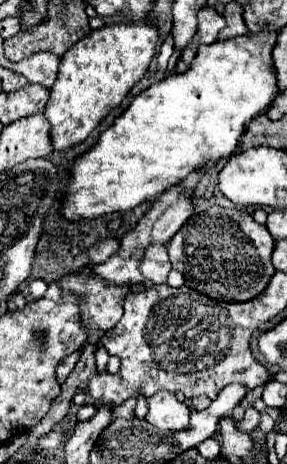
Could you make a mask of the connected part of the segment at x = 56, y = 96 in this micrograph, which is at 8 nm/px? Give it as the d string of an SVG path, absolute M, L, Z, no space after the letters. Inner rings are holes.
M109 24L79 40L73 50L63 54L59 64L57 82L45 108L45 118L51 124L51 142L55 150L67 150L83 142L99 122L117 108L127 92L143 78L151 64L157 44L157 30L147 24ZM75 136L75 142L71 140Z

